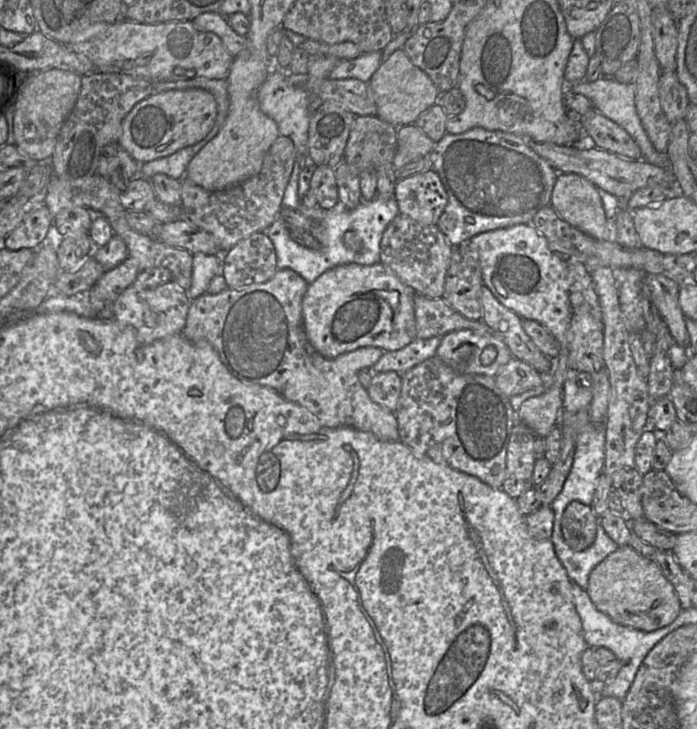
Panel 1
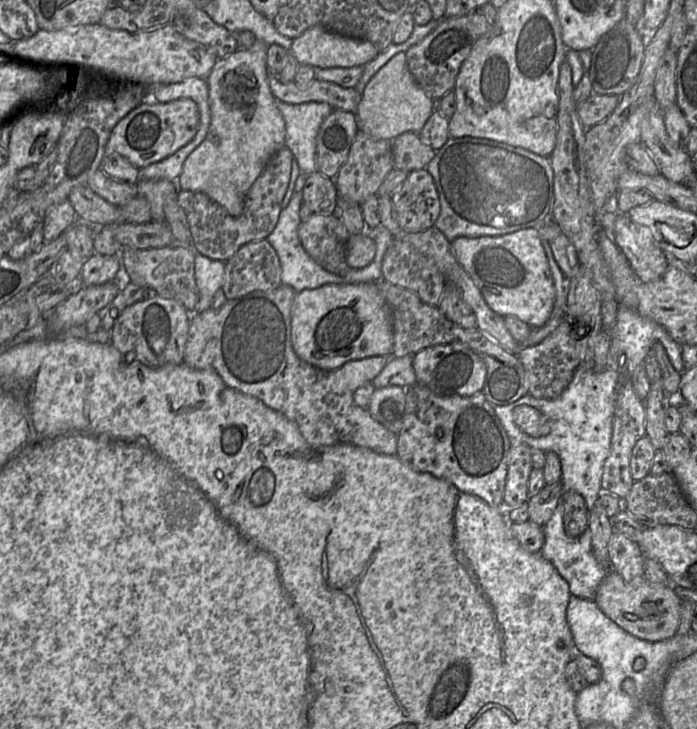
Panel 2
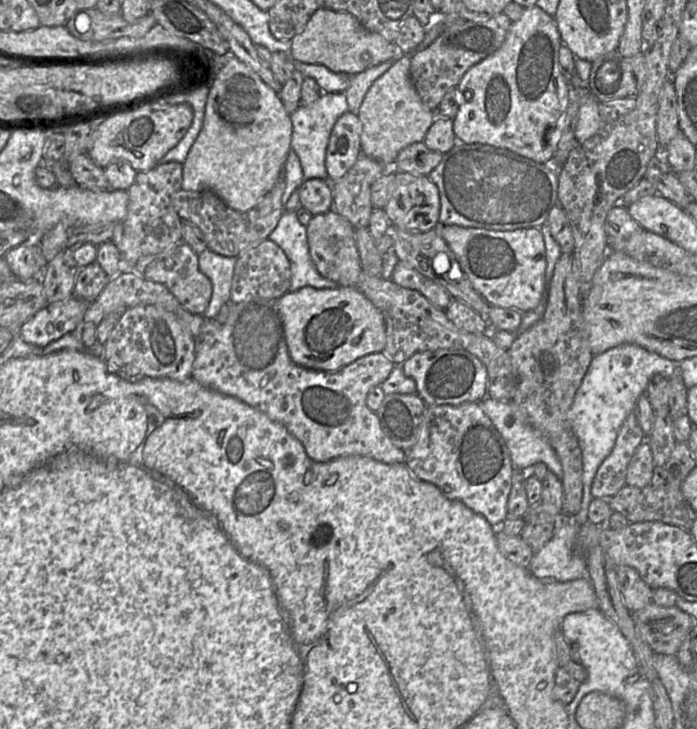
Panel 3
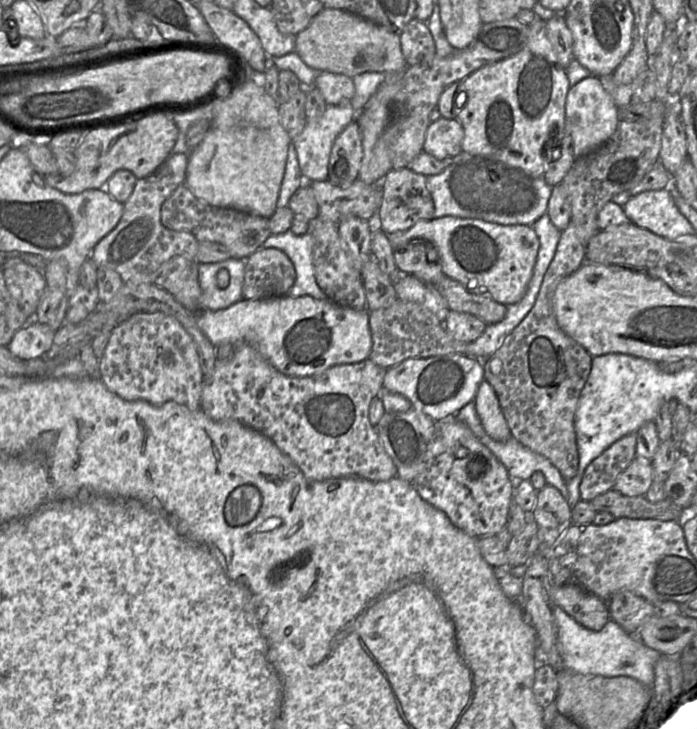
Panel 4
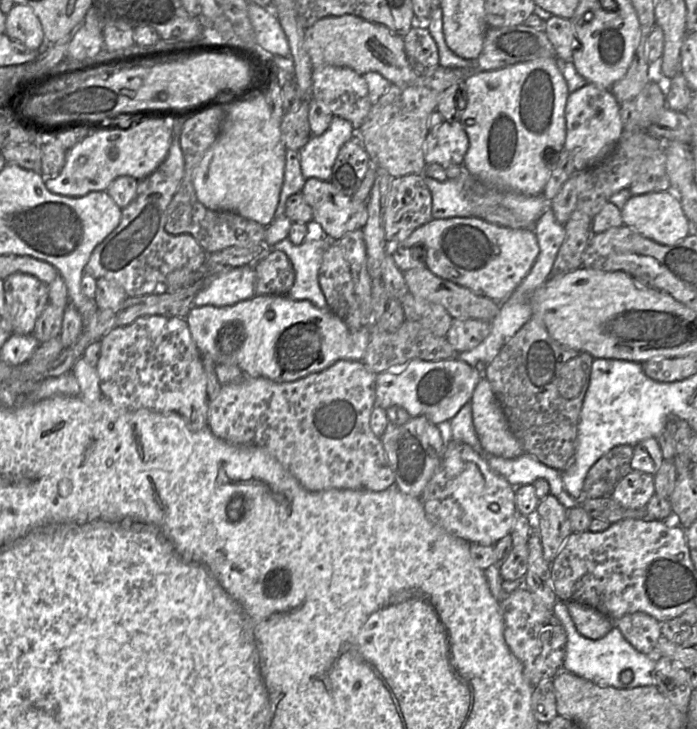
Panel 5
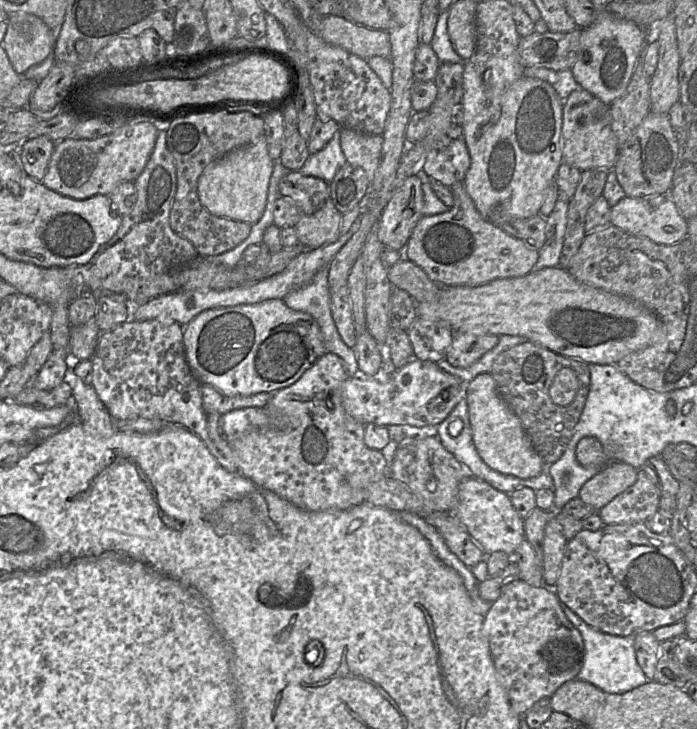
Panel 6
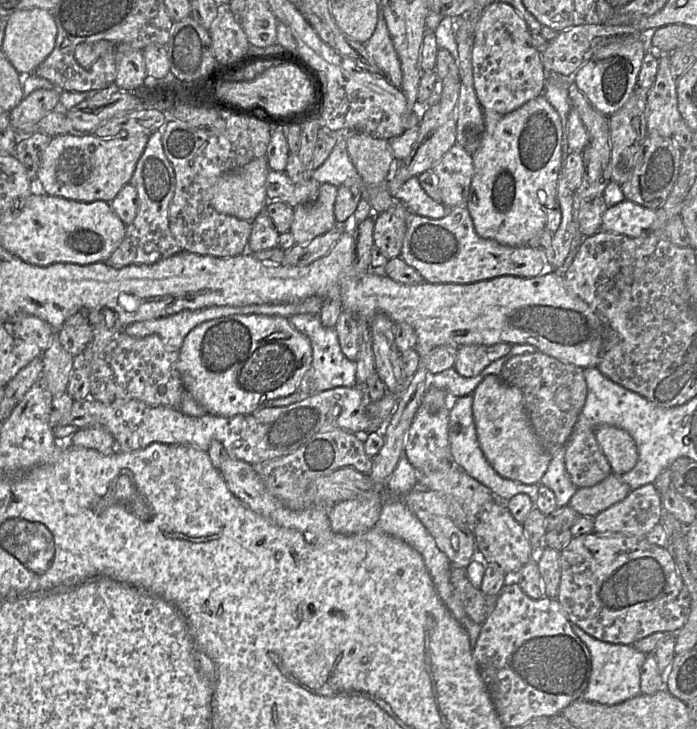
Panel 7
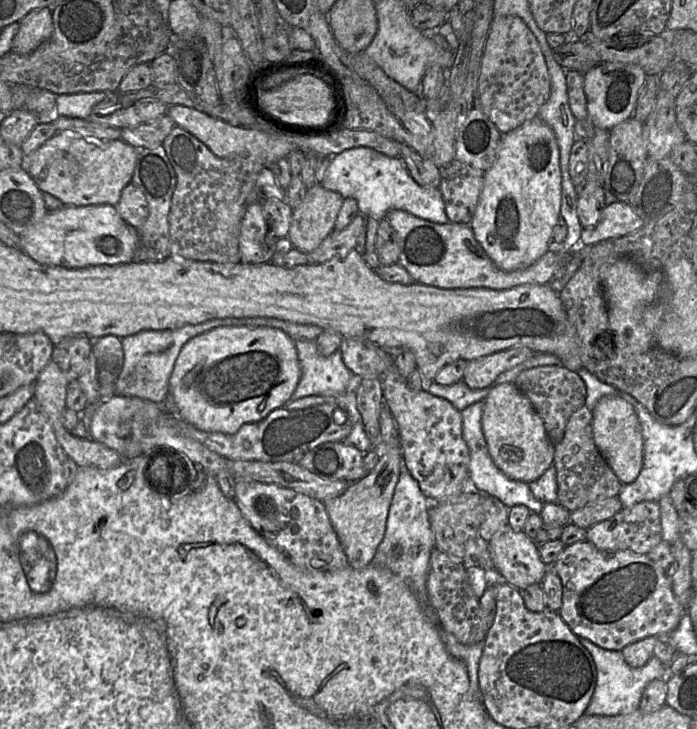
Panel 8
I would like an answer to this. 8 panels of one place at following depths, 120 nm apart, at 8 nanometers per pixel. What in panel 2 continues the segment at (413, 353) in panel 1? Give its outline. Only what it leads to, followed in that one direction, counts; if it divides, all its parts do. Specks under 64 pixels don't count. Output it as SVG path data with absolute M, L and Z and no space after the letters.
M414 355L391 357L383 370L372 380L375 389L388 386L407 388L414 385L416 383L416 375L413 369Z

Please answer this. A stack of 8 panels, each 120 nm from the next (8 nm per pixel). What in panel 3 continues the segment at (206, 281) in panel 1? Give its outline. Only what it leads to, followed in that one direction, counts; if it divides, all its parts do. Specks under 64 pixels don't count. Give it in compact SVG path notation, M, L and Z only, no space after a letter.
M206 249L198 256L198 267L212 283L212 296L203 313L206 319L216 318L223 304L230 300L230 291L237 257L226 257Z

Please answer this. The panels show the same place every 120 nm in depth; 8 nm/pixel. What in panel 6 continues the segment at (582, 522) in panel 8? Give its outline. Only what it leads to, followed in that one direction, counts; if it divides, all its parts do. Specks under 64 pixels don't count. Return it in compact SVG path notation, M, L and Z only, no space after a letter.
M612 462L581 487L578 498L599 511L632 486L637 476L638 469L633 466L623 462Z

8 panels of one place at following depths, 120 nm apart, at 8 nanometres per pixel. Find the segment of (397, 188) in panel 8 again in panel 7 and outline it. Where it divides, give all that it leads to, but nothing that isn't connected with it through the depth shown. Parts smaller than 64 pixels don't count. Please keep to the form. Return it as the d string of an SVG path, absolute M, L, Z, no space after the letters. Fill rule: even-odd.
M340 138L325 162L317 169L310 171L310 177L320 184L329 183L336 187L341 185L365 185L357 173L347 152L345 138ZM418 176L411 177L391 195L411 212L432 219L444 218L448 212L441 202L434 201L421 187Z

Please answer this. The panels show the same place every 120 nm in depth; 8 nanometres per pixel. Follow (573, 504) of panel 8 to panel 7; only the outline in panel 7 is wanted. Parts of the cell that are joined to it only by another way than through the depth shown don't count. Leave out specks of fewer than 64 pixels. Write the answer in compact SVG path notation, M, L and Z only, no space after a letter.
M581 413L565 446L565 467L578 489L594 486L613 473L594 431Z

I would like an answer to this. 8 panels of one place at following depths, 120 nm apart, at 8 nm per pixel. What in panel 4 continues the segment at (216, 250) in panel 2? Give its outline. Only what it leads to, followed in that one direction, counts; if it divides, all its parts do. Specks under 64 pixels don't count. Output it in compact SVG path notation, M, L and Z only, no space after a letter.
M185 183L179 185L161 207L161 223L175 231L188 231L197 241L209 241L223 245L231 258L245 260L271 235L270 219L240 212L230 208L211 206L197 199Z

